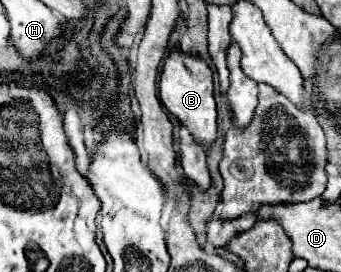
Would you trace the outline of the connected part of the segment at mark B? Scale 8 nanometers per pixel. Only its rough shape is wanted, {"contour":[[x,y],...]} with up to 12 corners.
{"contour":[[169,55],[159,97],[197,145],[217,139],[213,77],[199,57]]}

